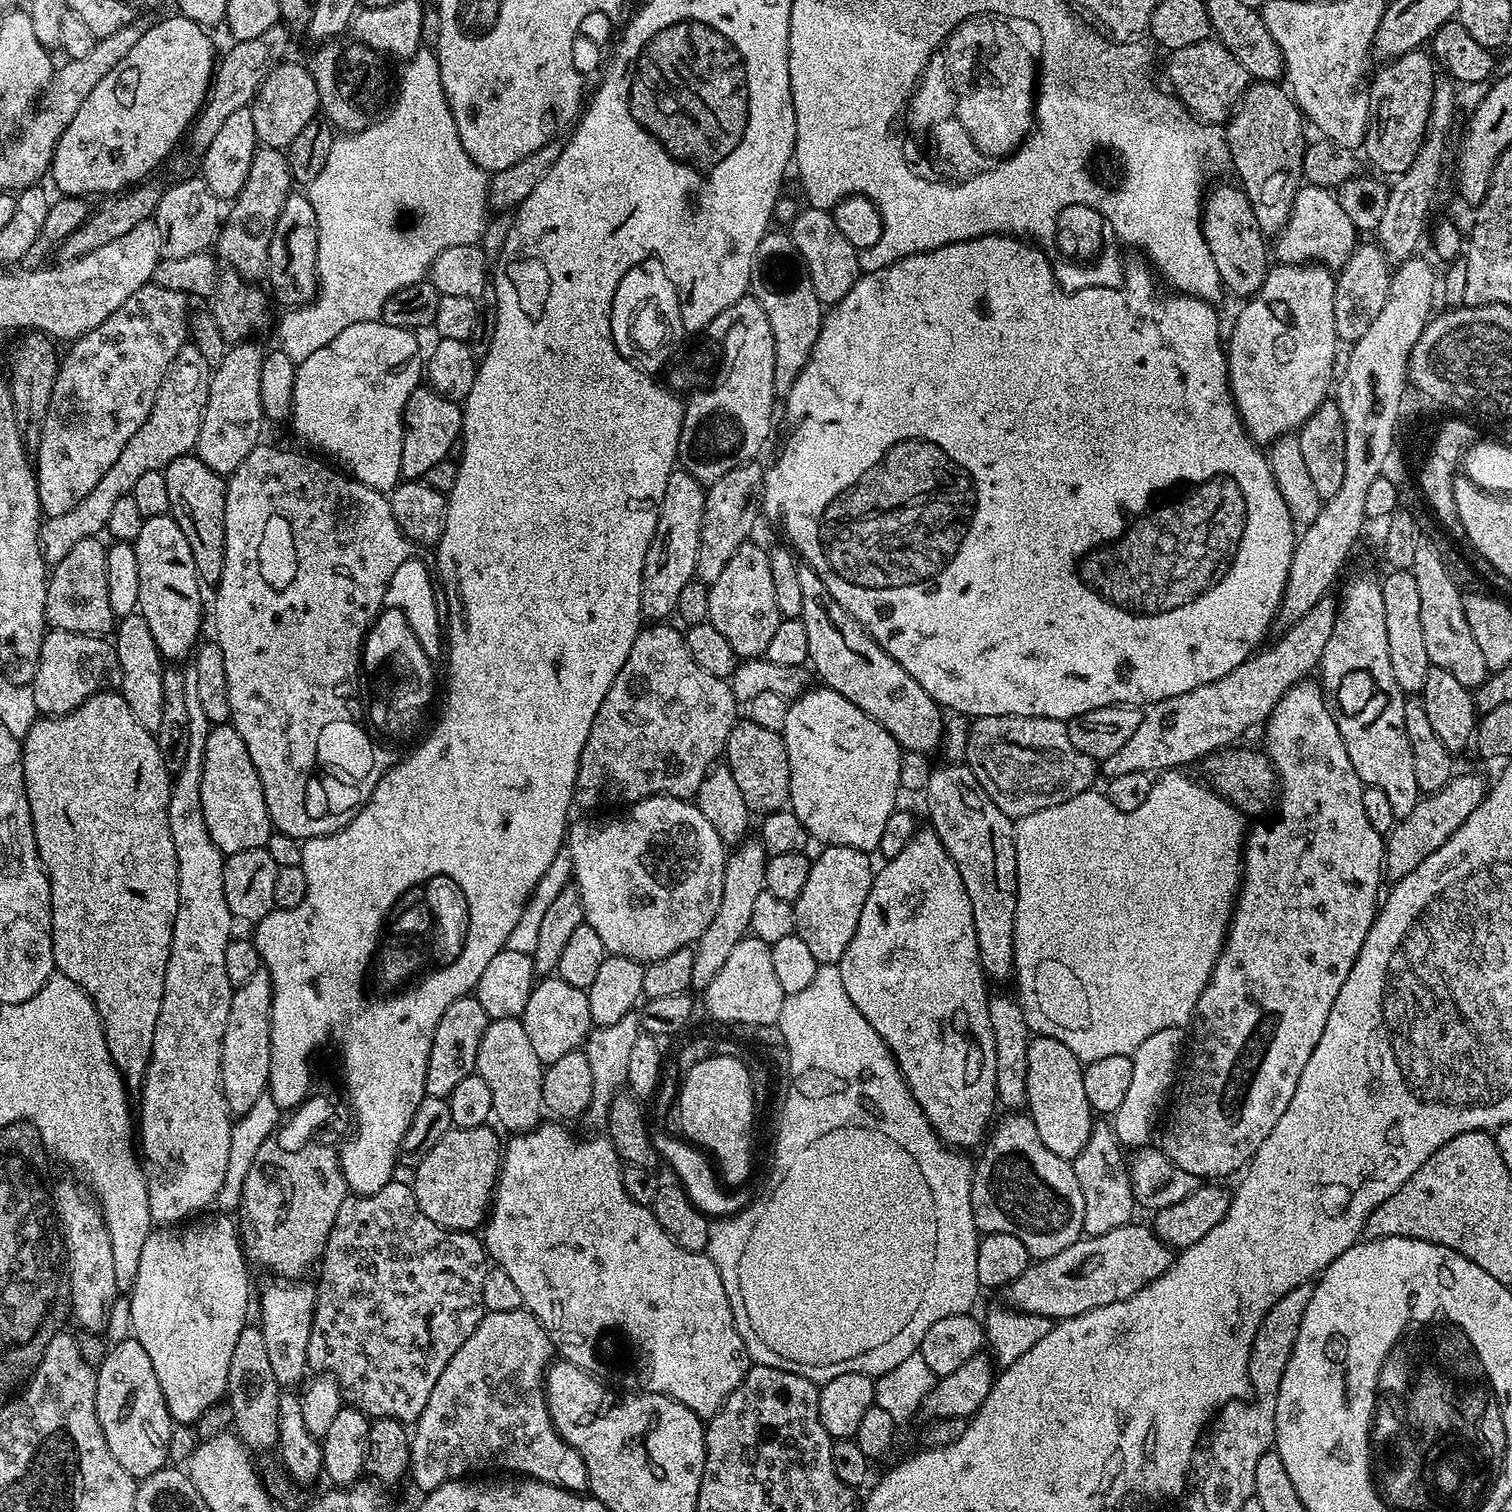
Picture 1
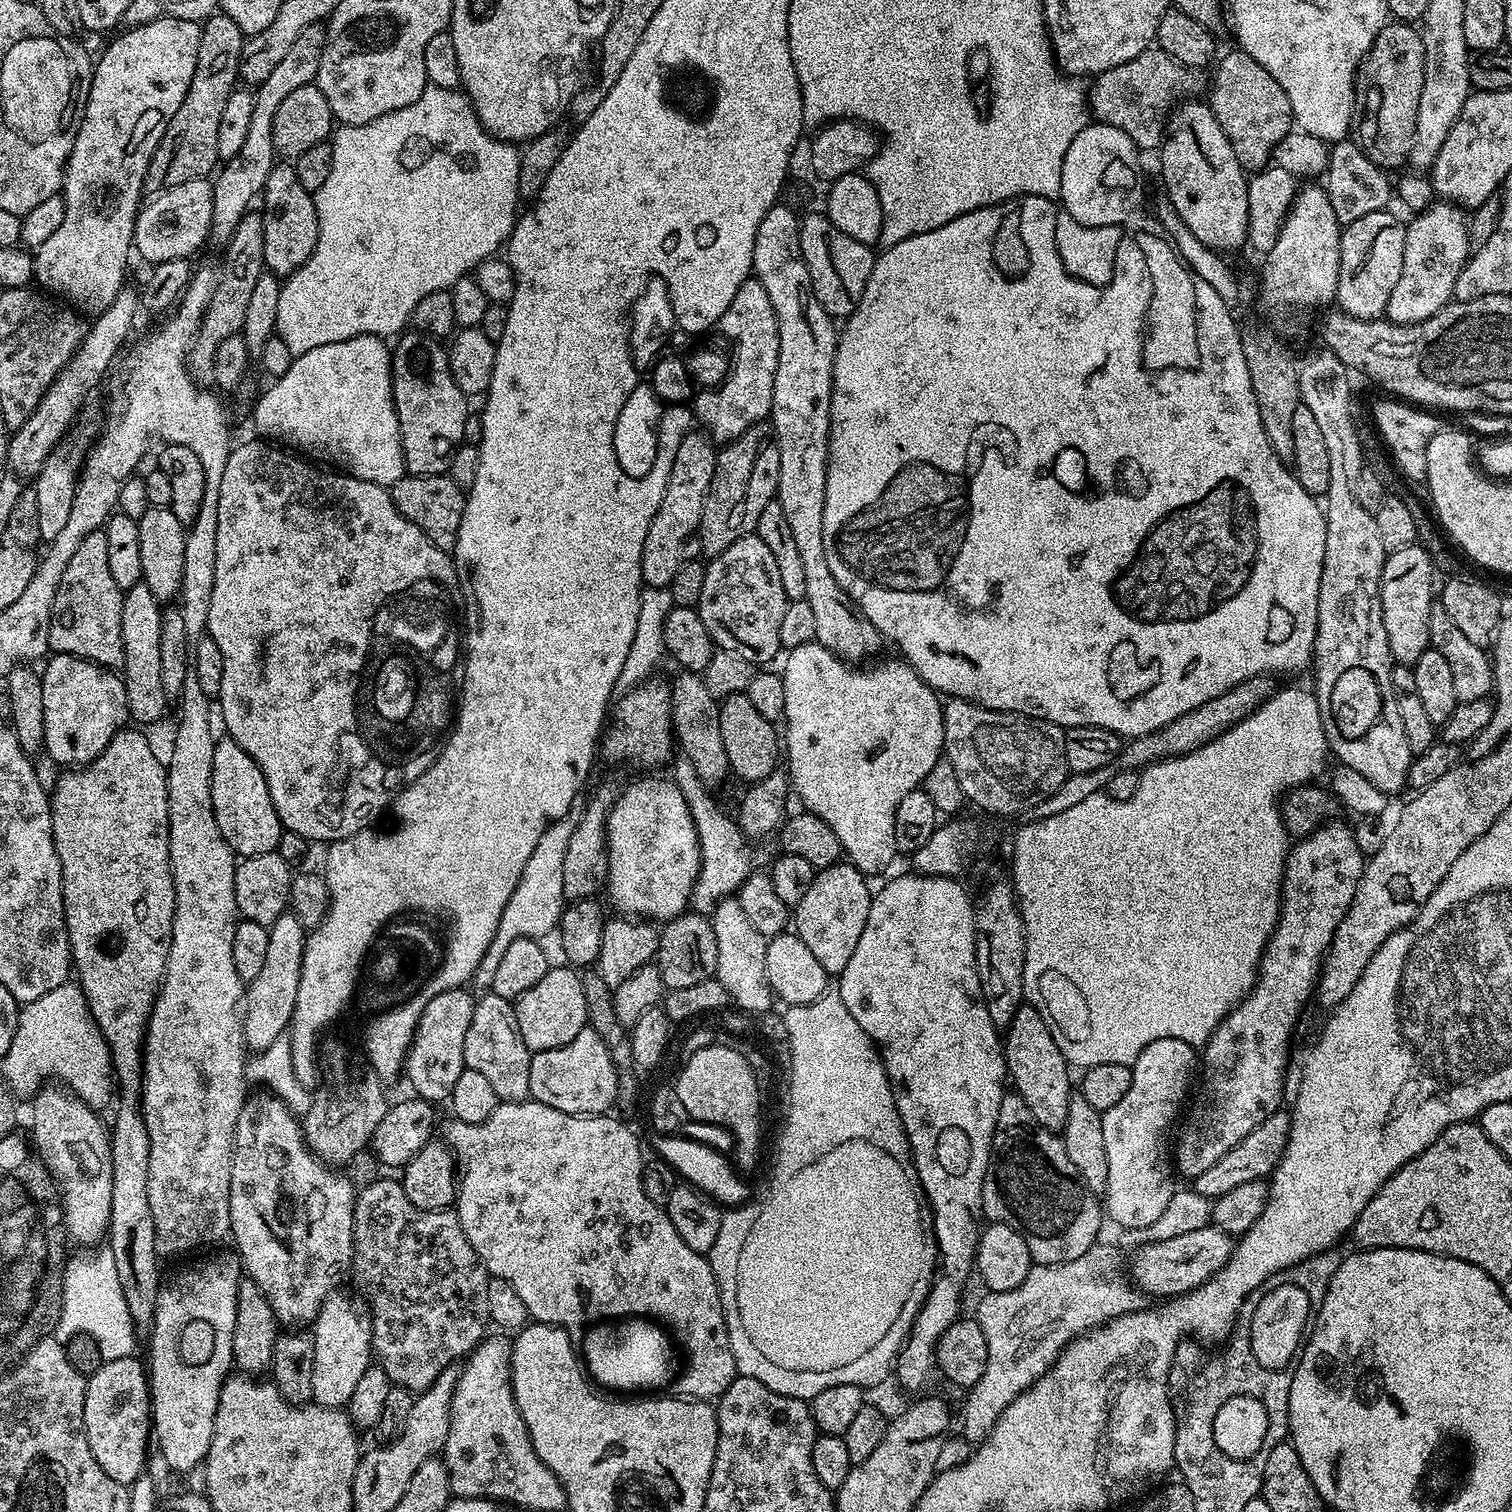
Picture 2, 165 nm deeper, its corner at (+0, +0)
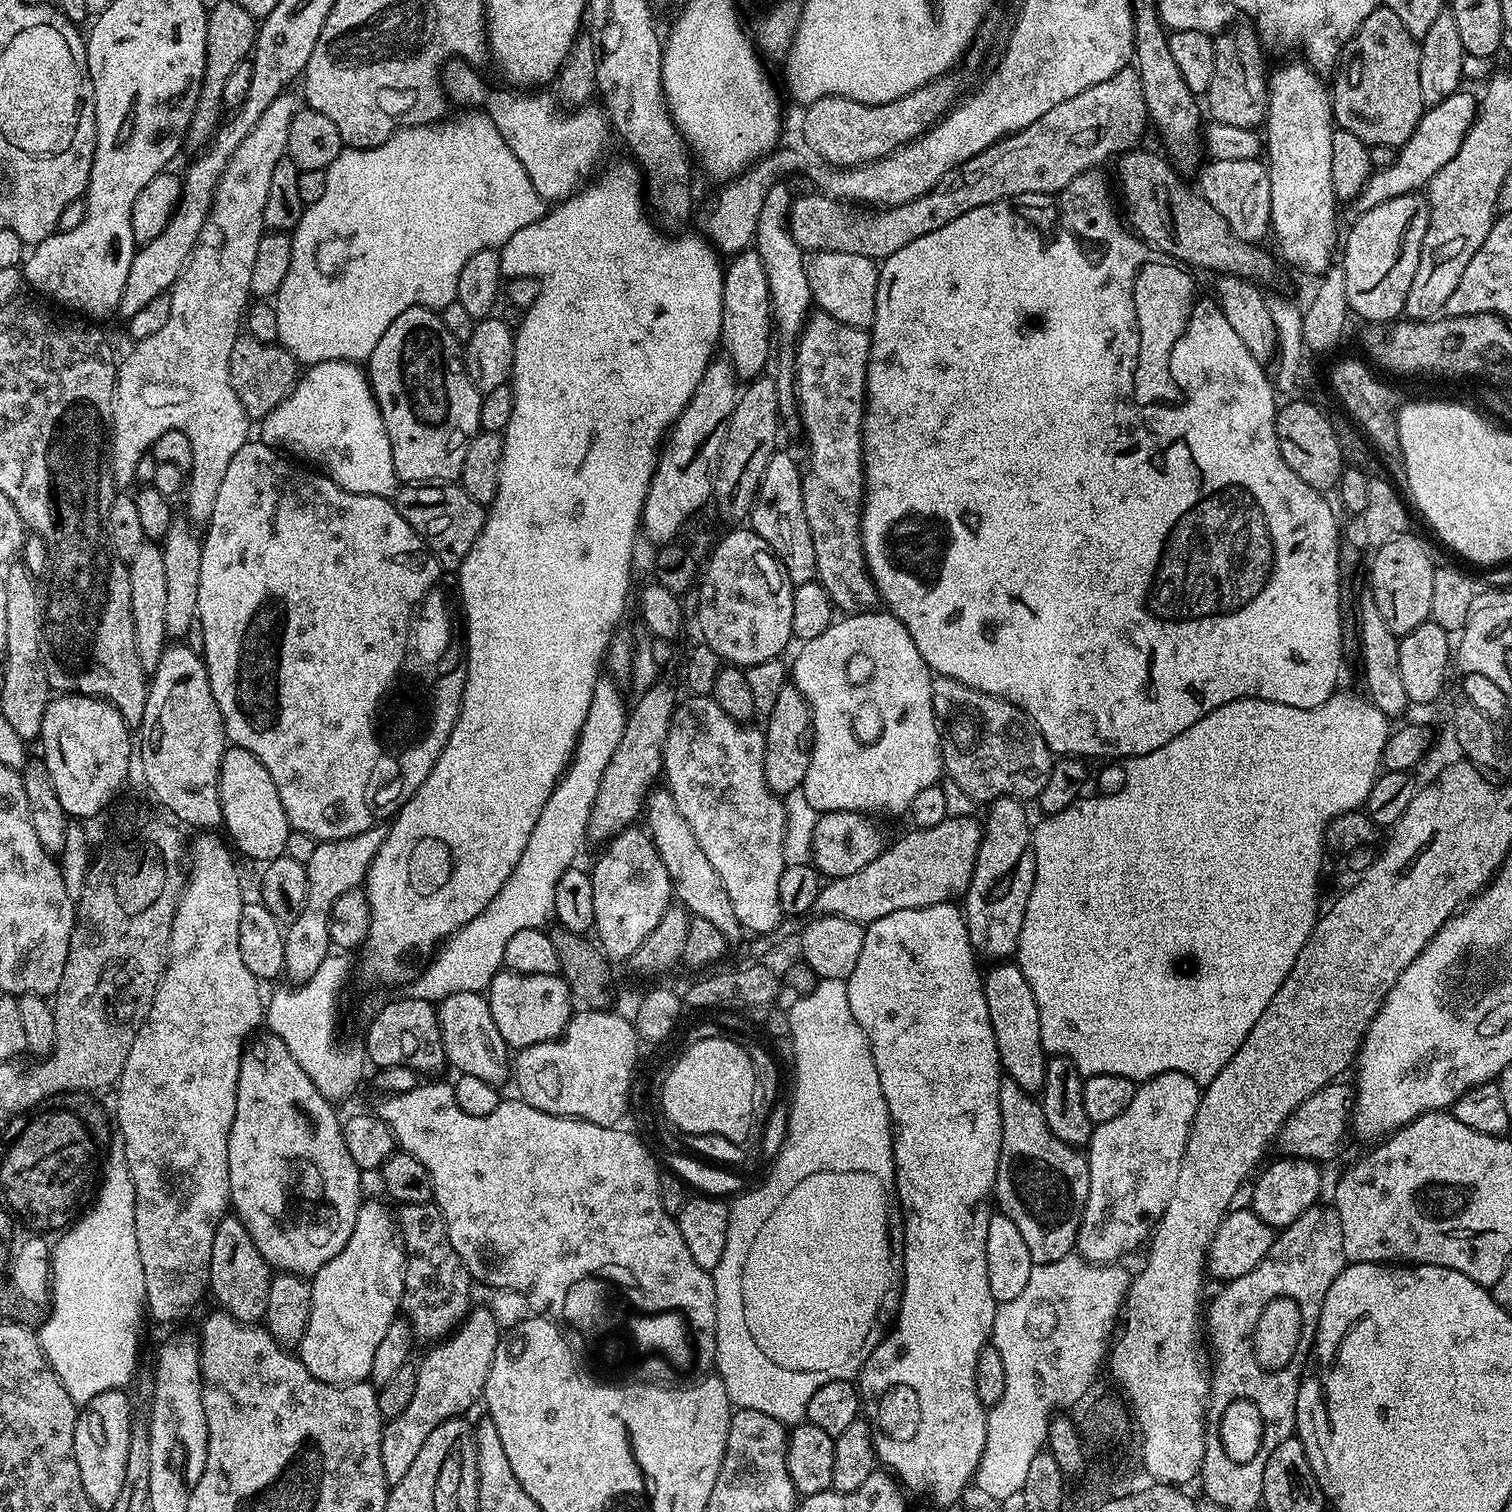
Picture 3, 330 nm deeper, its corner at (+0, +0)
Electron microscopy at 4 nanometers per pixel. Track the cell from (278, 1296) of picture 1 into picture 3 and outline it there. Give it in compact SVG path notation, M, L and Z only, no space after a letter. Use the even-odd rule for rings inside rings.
M269 1031L260 1035L249 1039L240 1059L238 1098L228 1139L230 1208L244 1223L250 1238L254 1238L254 1246L258 1246L269 1268L308 1278L326 1266L350 1242L350 1234L354 1234L354 1222L362 1203L360 1168L354 1166L354 1158L346 1150L342 1120L332 1109L333 1101L318 1094L318 1086L294 1062L282 1038Z

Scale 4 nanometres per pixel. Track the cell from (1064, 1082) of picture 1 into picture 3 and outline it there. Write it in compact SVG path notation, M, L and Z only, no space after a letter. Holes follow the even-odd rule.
M996 962L983 973L986 1010L990 1010L990 1026L994 1030L994 1042L998 1046L998 1058L1003 1075L1018 1082L1022 1090L1039 1093L1046 1082L1046 1066L1049 1057L1042 1046L1042 1030L1038 1018L1038 1002L1034 1002L1034 990L1015 962Z

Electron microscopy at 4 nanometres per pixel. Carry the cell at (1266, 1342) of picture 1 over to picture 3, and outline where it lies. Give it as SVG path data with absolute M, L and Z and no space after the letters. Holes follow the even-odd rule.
M1318 1202L1310 1210L1302 1213L1289 1228L1277 1235L1270 1246L1268 1256L1250 1270L1250 1274L1242 1274L1242 1278L1229 1280L1224 1288L1206 1308L1206 1336L1210 1348L1218 1355L1224 1356L1220 1365L1215 1365L1214 1375L1210 1380L1213 1393L1224 1388L1224 1396L1213 1395L1206 1405L1206 1418L1214 1418L1214 1422L1222 1422L1222 1414L1231 1400L1249 1400L1258 1406L1258 1414L1262 1414L1262 1444L1254 1458L1239 1465L1233 1461L1222 1447L1222 1438L1206 1440L1204 1450L1204 1467L1200 1469L1198 1484L1201 1489L1207 1484L1262 1484L1262 1474L1266 1466L1266 1458L1278 1446L1278 1442L1286 1442L1296 1431L1296 1403L1298 1390L1302 1383L1302 1373L1310 1360L1310 1353L1316 1343L1316 1327L1320 1321L1322 1302L1326 1298L1326 1290L1330 1290L1330 1282L1338 1278L1338 1274L1346 1266L1342 1250L1342 1218L1338 1218L1335 1207ZM1284 1297L1296 1300L1301 1310L1301 1334L1294 1350L1293 1357L1281 1369L1268 1371L1255 1361L1252 1353L1252 1336L1258 1326L1259 1316L1271 1300Z

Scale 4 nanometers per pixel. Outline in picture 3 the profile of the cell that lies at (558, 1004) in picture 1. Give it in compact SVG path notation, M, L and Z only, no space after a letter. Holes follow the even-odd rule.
M501 970L490 982L486 999L490 1014L494 1014L494 1023L498 1025L498 1034L502 1034L512 1050L560 1039L574 1015L572 992L559 974L518 974Z

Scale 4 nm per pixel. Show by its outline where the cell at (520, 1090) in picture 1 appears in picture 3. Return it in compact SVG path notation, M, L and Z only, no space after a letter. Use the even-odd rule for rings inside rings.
M478 992L450 994L439 1001L438 1015L440 1033L444 1043L444 1059L453 1064L461 1076L482 1078L482 1082L499 1085L500 1079L510 1072L510 1049L508 1043L498 1034L498 1025L494 1023L494 1014L490 1014L487 999Z

